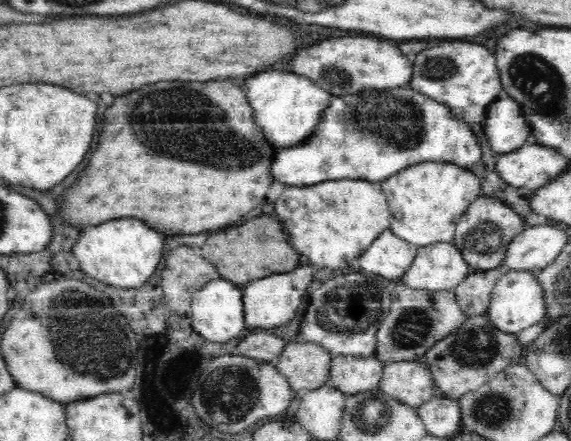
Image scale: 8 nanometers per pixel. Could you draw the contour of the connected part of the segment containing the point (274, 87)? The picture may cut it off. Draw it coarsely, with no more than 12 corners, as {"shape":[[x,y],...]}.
{"shape":[[291,72],[245,84],[254,122],[275,146],[299,146],[332,95]]}

